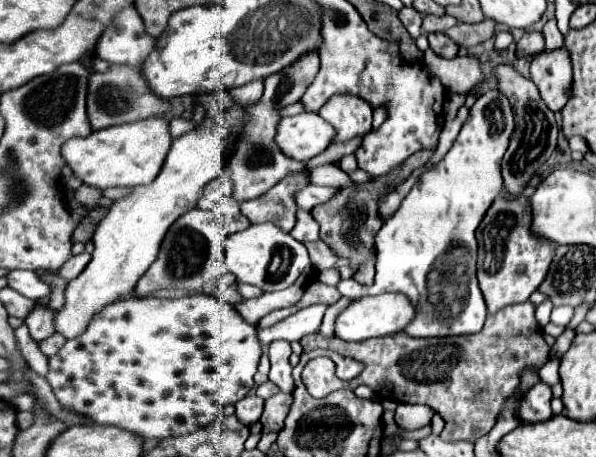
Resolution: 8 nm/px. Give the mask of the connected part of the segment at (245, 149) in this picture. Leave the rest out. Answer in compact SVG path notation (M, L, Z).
M312 52L310 56L302 56L302 60L298 60L298 64L292 64L290 68L284 68L282 72L268 76L264 80L262 98L252 106L244 106L244 110L246 110L244 132L240 132L234 138L232 156L228 156L228 162L224 166L224 172L228 174L228 178L232 182L232 198L236 202L254 200L254 198L266 194L284 176L288 176L292 172L302 172L302 168L306 166L304 162L298 162L298 160L286 156L278 148L274 136L276 136L276 128L280 124L280 110L288 104L298 102L304 96L306 88L312 84L312 80L318 74L318 68L320 68L320 60L318 60L316 52Z

